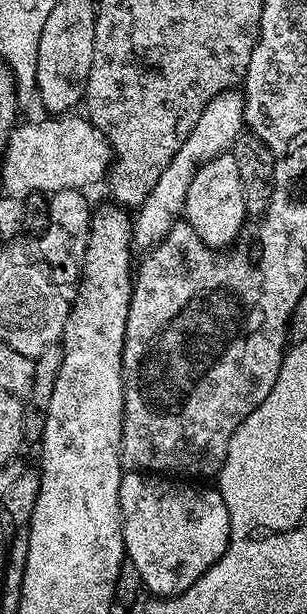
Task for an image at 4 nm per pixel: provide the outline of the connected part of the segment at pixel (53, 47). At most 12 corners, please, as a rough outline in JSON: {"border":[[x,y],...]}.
{"border":[[45,21],[37,99],[54,116],[86,96],[93,44]]}

